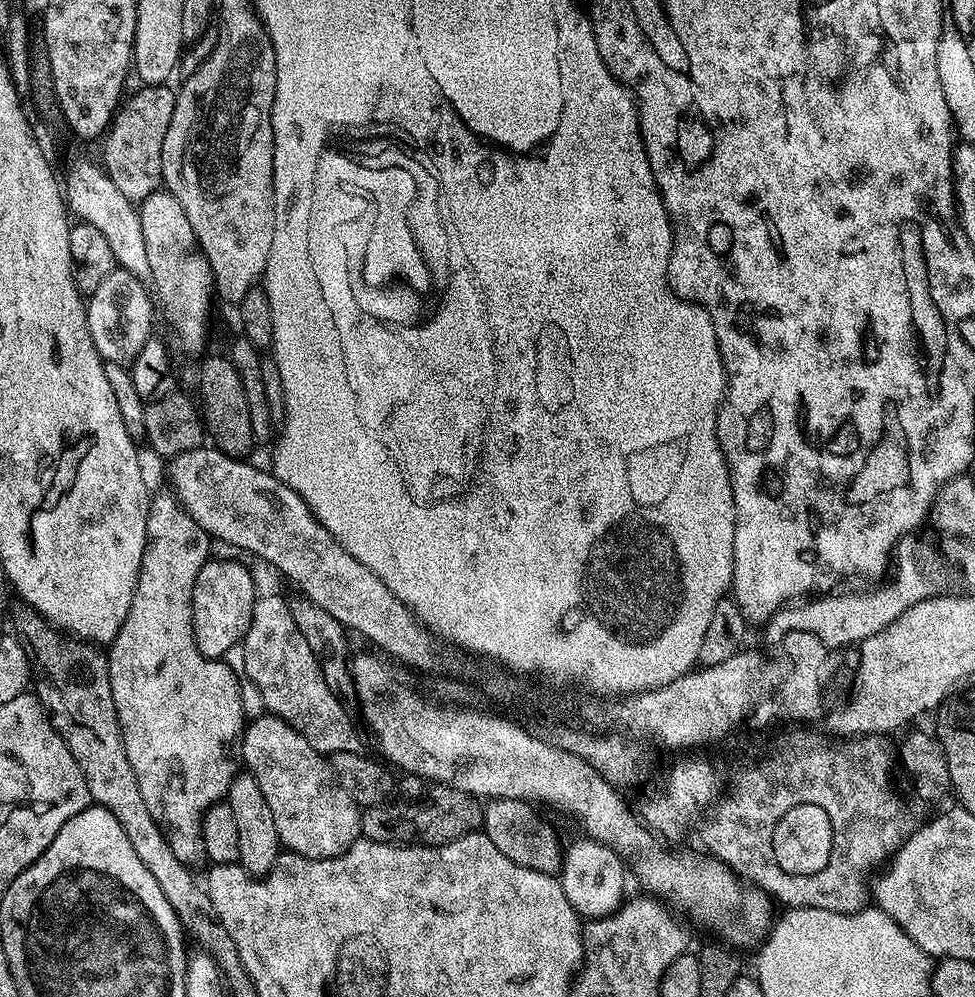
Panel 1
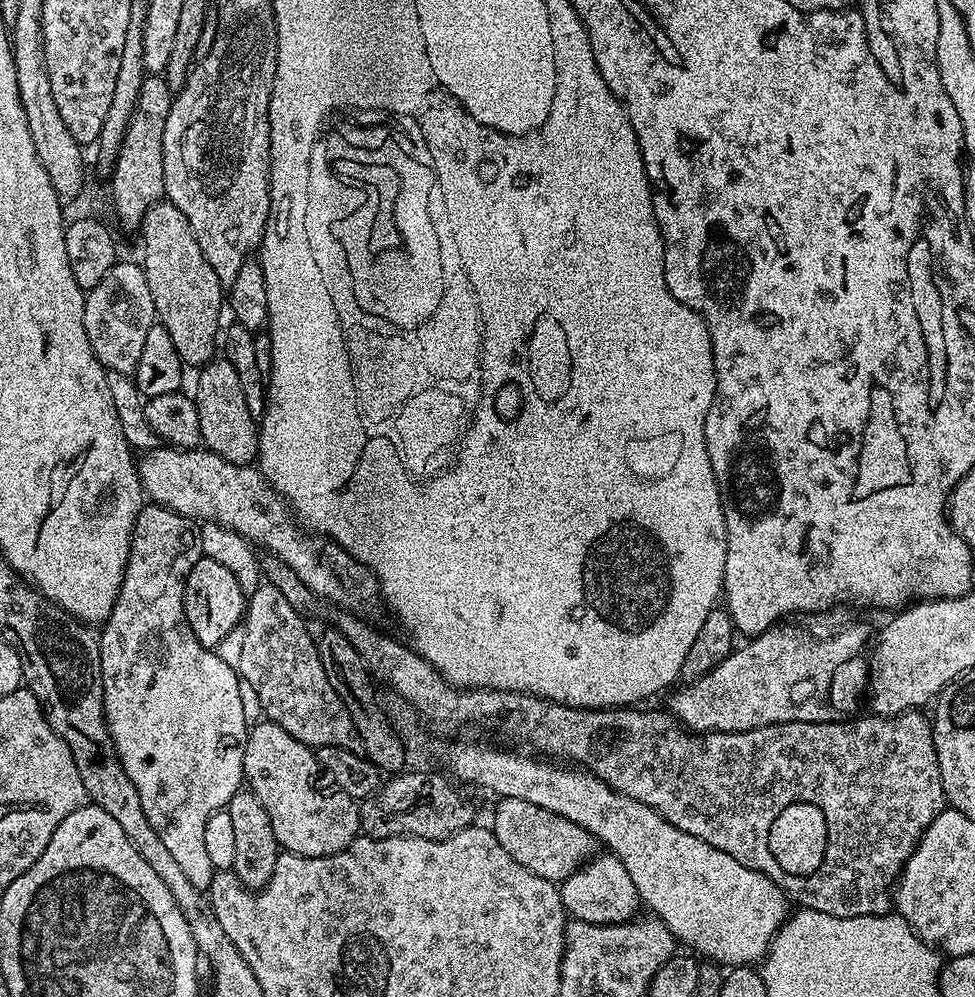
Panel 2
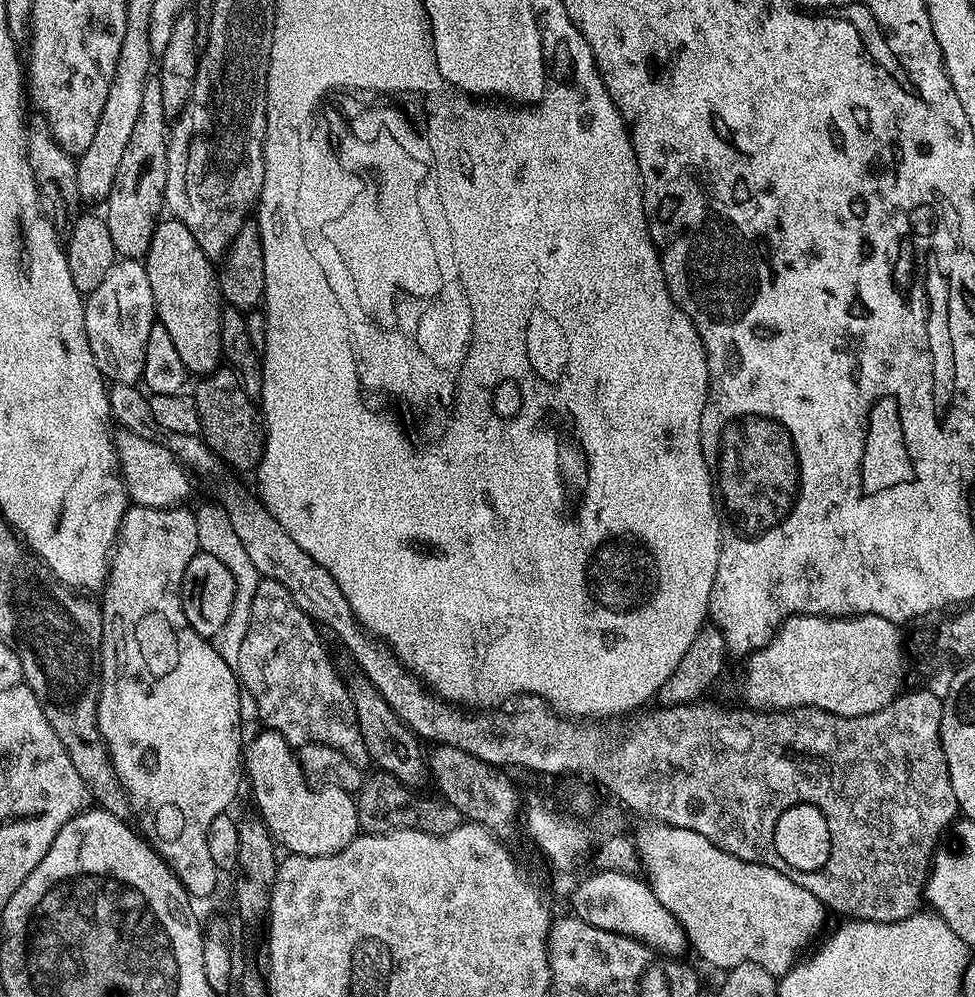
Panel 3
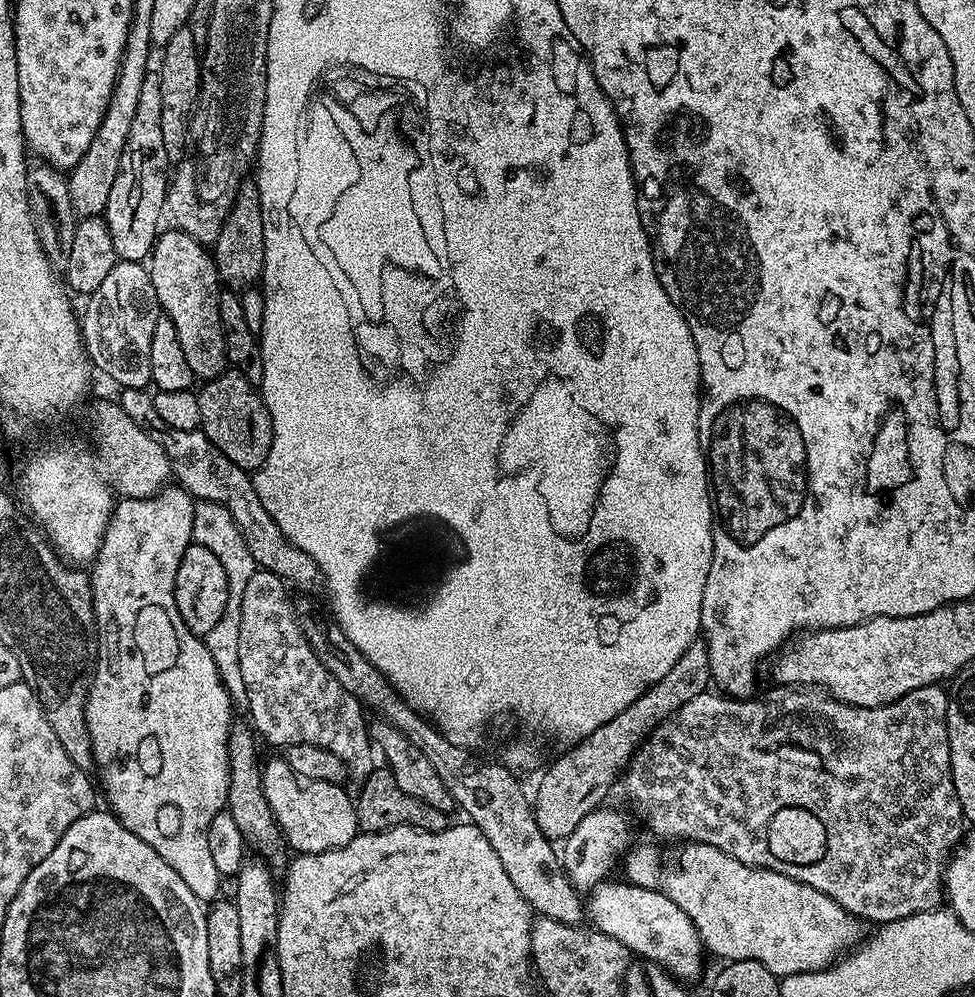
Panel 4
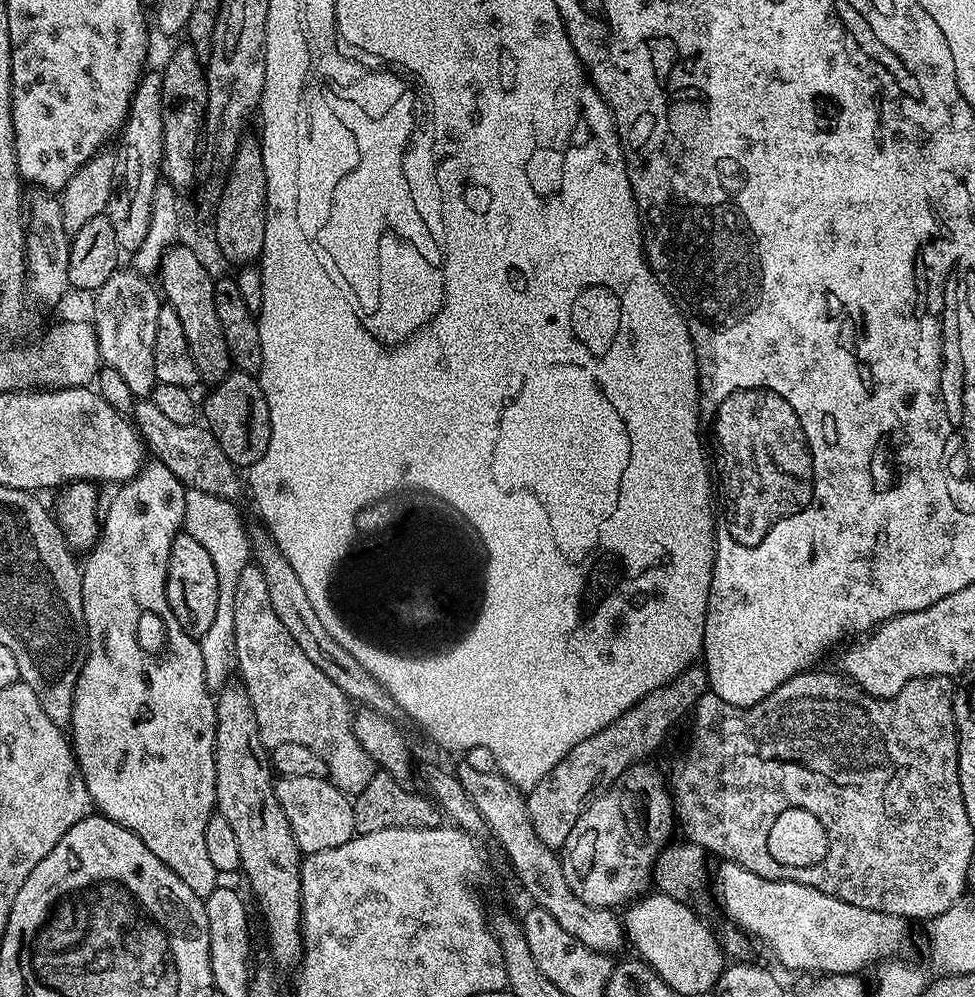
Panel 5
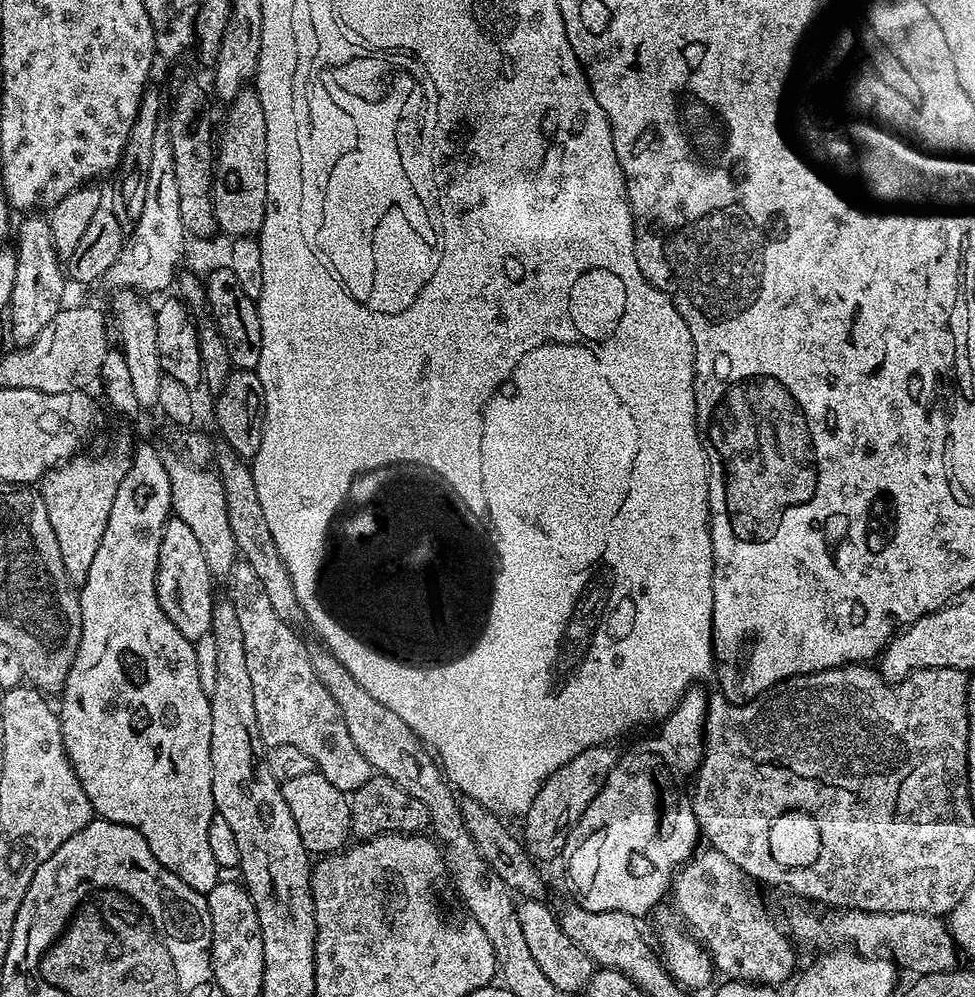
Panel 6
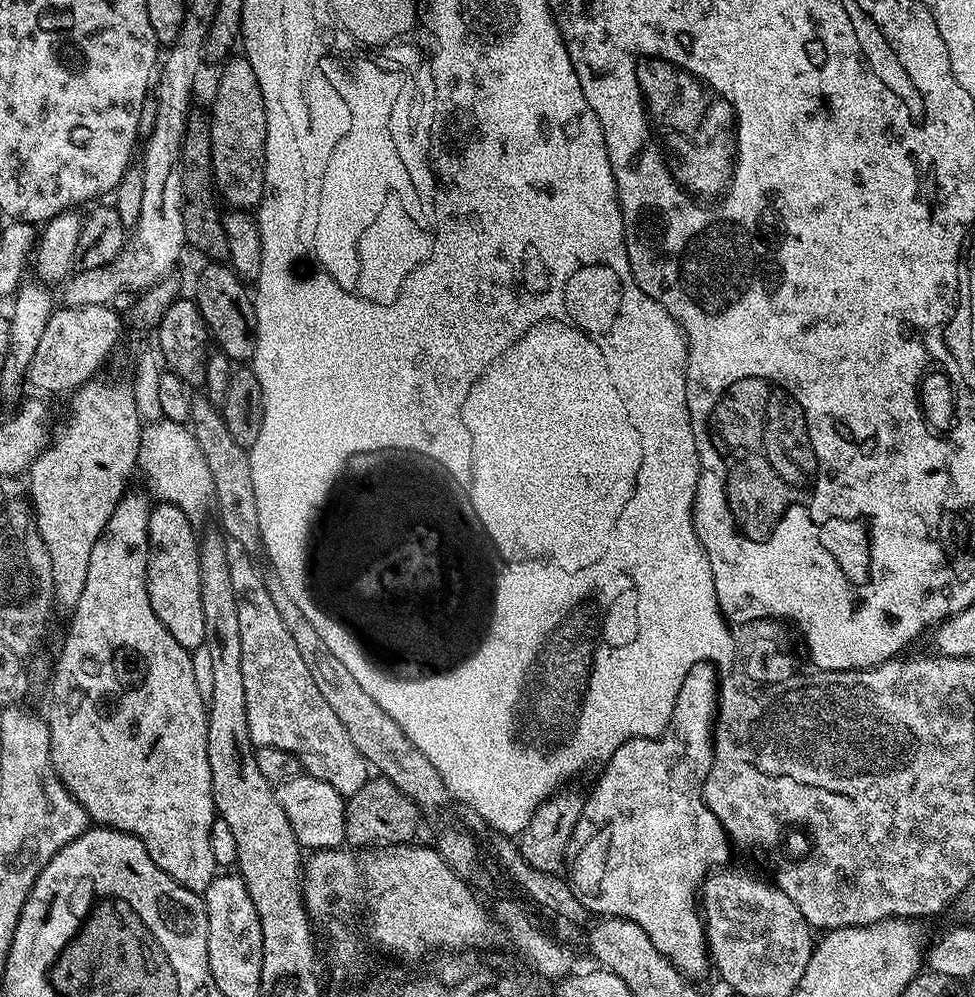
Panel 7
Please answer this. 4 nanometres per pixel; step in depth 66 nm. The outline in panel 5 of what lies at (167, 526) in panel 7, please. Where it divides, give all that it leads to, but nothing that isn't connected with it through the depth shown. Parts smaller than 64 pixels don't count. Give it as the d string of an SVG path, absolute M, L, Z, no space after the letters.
M187 534L177 536L172 543L166 598L170 602L170 610L174 610L174 618L178 618L186 634L199 638L210 630L210 622L214 622L214 614L218 611L218 570L214 570L210 554L206 554L199 542Z

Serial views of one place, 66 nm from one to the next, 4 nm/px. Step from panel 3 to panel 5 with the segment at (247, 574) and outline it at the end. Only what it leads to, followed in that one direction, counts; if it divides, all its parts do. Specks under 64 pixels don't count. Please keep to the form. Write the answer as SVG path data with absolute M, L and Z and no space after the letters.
M195 490L185 491L184 497L186 514L183 531L194 537L202 546L202 550L206 550L206 554L210 554L214 561L214 570L218 570L218 611L214 614L214 622L210 622L210 630L206 630L206 634L198 638L208 690L217 694L229 686L233 679L231 676L234 676L234 594L238 591L238 578L241 577L242 570L249 568L252 560L250 532L247 527L244 529L244 520L233 501Z

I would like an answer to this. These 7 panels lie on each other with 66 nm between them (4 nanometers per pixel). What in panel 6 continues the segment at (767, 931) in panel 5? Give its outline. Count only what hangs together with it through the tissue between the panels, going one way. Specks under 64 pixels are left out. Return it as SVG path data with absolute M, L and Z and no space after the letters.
M808 906L788 912L790 936L797 945L809 944L816 950L832 950L844 945L862 956L891 958L901 969L909 968L916 976L951 972L957 967L958 949L952 929L939 916L921 912L853 912L832 910L829 916L819 916Z

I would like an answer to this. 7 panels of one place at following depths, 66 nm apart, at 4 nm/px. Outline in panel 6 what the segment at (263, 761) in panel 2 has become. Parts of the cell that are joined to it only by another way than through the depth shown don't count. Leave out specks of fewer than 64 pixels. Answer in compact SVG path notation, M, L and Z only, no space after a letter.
M321 772L302 774L302 778L290 778L282 785L286 806L298 825L298 834L302 834L302 846L310 854L331 854L341 851L352 836L352 806L349 797L340 792Z

